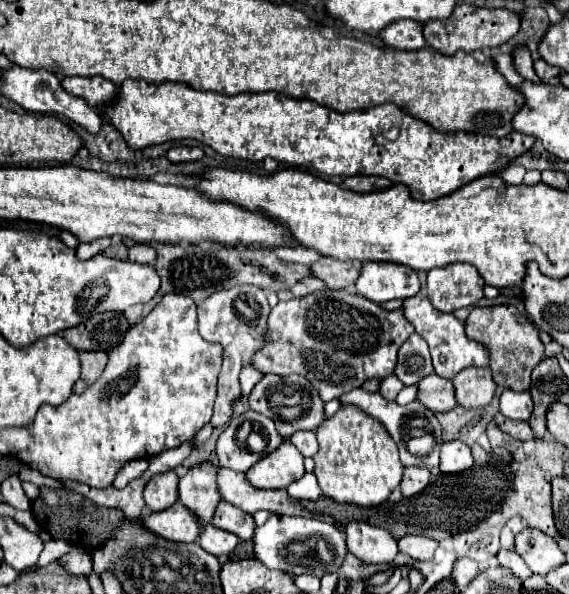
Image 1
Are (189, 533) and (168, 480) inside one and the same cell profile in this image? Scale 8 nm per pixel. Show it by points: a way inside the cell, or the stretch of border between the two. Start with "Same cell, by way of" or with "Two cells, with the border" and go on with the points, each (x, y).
Two cells, with the border (147, 511), (164, 511), (165, 509), (171, 507), (173, 503), (176, 503), (176, 500), (178, 500)

